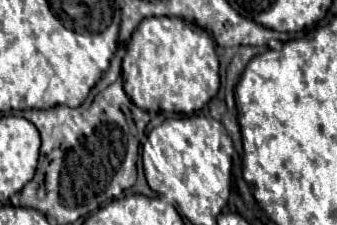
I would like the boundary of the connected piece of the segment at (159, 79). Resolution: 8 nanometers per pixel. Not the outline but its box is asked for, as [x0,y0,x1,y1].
[123,18,220,114]

